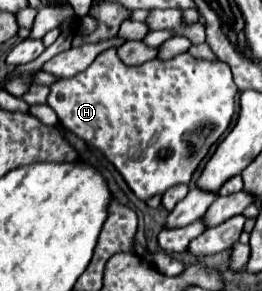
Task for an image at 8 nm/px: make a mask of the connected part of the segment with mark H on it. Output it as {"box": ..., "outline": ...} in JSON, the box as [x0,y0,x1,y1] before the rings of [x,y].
{"box":[46,47,238,201],"outline":[[[110,47],[108,51],[102,51],[80,75],[52,83],[46,103],[56,111],[64,129],[102,151],[104,157],[120,171],[134,195],[146,201],[152,195],[162,195],[172,185],[190,181],[212,143],[216,143],[228,129],[234,115],[236,93],[238,87],[232,81],[230,67],[222,61],[204,61],[190,53],[182,53],[170,61],[152,59],[132,67],[120,61],[116,47]]]}

